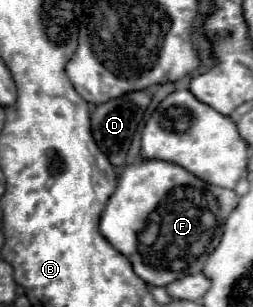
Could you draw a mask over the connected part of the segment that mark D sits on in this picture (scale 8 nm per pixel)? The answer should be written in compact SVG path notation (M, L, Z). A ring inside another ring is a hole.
M143 89L143 91L131 91L131 93L125 93L123 97L111 99L107 103L99 103L95 107L95 111L91 113L91 129L93 129L95 143L109 157L109 161L113 165L123 165L125 163L129 145L131 145L131 141L135 137L135 131L137 131L143 115L145 115L145 109L151 103L151 97L153 95L147 89Z

